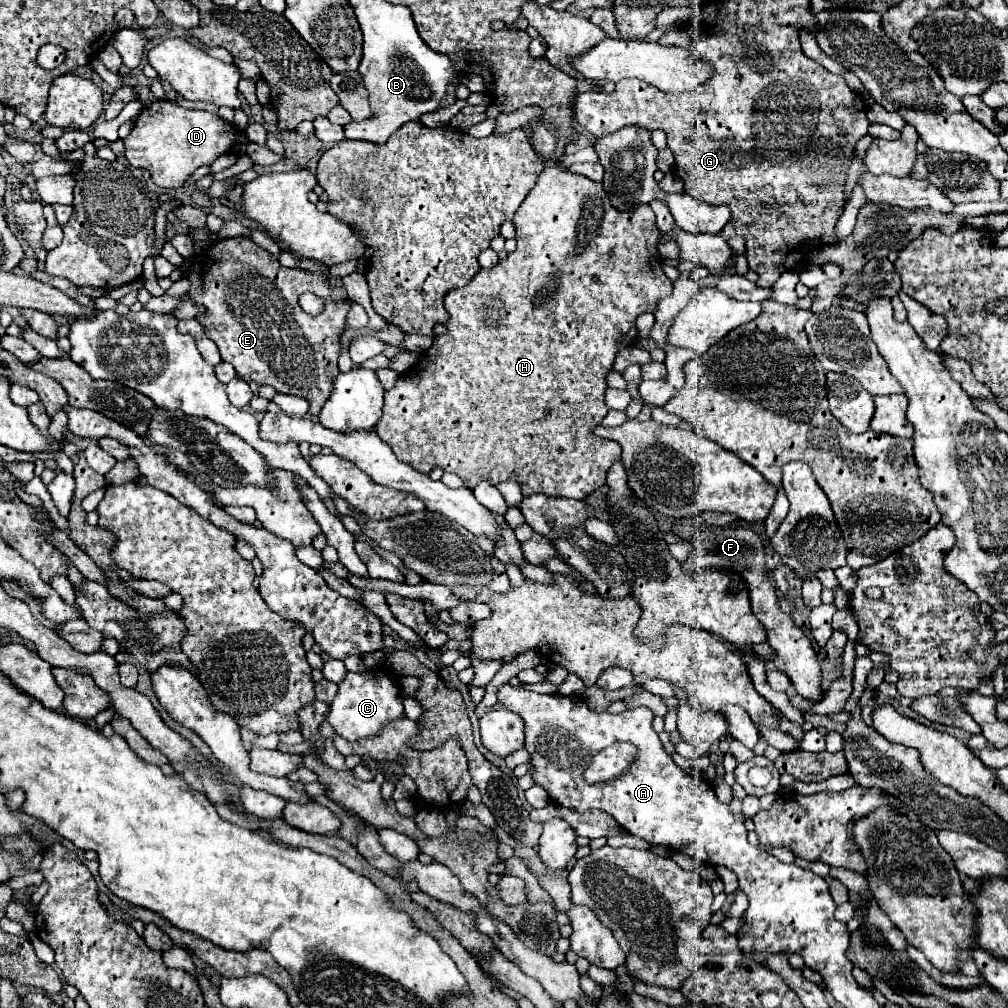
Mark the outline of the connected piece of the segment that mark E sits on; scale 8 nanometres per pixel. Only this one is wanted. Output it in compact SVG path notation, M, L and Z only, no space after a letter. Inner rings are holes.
M218 239L212 243L212 261L208 257L208 253L202 253L202 255L194 255L192 257L192 267L190 267L190 273L186 275L188 281L190 281L190 289L188 289L188 297L196 303L196 305L204 305L208 309L208 313L204 315L196 315L196 319L200 321L200 325L204 327L206 335L218 345L220 349L220 355L224 361L232 363L234 369L236 369L236 375L242 377L242 379L250 379L258 385L272 385L278 393L288 393L288 395L298 395L298 397L304 397L308 403L310 403L310 413L312 415L318 415L322 405L328 401L330 393L332 393L332 379L338 375L338 357L340 357L340 335L344 333L346 329L346 315L348 315L348 309L350 309L350 303L348 301L330 301L330 285L328 281L320 279L318 275L314 273L308 273L308 271L302 271L302 269L288 269L288 267L282 267L276 259L272 259L264 249L260 249L258 245L252 243L252 239ZM306 291L312 291L314 295L318 297L324 297L324 311L320 315L308 315L300 303L298 303L298 297Z

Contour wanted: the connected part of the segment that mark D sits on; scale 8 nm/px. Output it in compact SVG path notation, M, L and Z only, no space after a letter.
M156 99L148 103L138 119L130 135L124 139L126 153L124 157L132 167L148 169L152 181L158 187L178 189L184 185L188 175L192 175L202 165L212 165L218 157L234 153L240 145L240 131L236 125L224 121L216 113L184 109L174 101Z

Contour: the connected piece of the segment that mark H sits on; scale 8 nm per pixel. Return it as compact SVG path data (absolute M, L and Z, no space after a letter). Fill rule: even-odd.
M546 165L544 173L538 175L534 189L528 193L528 197L518 207L512 219L516 227L516 251L510 253L496 267L480 269L480 273L466 287L454 289L446 295L444 307L450 313L450 319L446 323L448 331L434 339L432 347L426 351L426 357L422 357L420 365L400 375L396 385L390 391L386 391L382 409L384 413L374 429L378 437L392 447L394 455L400 461L412 465L420 473L430 473L434 467L442 467L444 471L460 475L466 481L468 489L474 489L476 483L482 479L488 479L492 485L498 485L498 481L512 479L520 483L524 495L544 493L552 497L584 499L586 495L602 487L610 465L614 463L614 459L620 457L620 445L616 441L600 439L592 433L592 429L598 423L602 423L602 419L608 413L608 407L604 403L606 373L608 369L612 369L616 353L636 341L636 317L646 311L654 311L656 301L672 293L672 281L664 275L660 267L662 257L656 251L660 231L656 229L654 219L656 217L650 205L638 205L638 209L632 213L620 213L608 201L602 183L596 183L582 175L574 175L556 165Z

